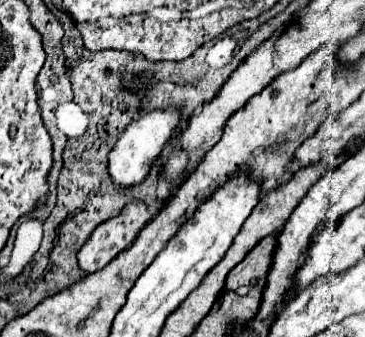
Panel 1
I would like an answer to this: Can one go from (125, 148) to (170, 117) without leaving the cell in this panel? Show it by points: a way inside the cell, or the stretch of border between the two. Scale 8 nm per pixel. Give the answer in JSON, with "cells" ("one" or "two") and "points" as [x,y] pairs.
{"cells":"one","points":[[125,145]]}

